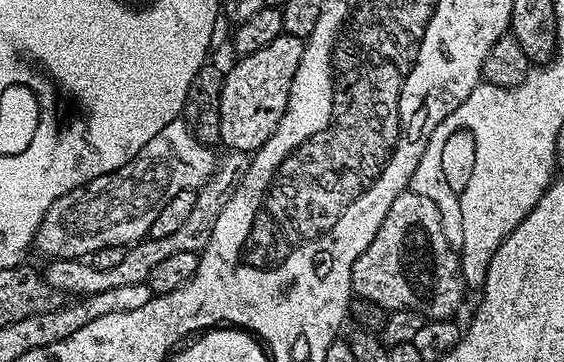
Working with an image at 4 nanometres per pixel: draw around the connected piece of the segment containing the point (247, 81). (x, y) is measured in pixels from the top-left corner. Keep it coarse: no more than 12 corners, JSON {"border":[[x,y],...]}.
{"border":[[281,34],[223,76],[219,143],[254,153],[289,105],[304,40]]}

